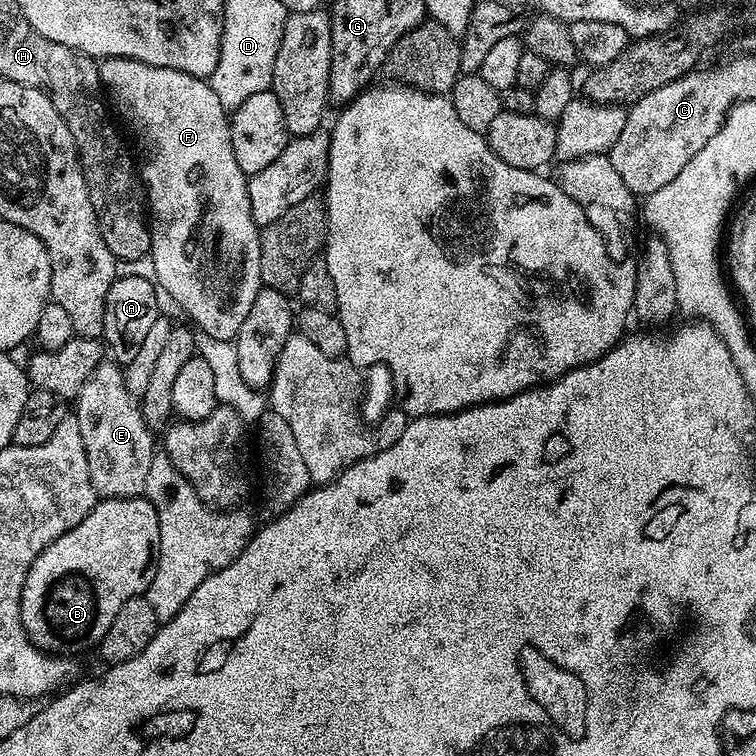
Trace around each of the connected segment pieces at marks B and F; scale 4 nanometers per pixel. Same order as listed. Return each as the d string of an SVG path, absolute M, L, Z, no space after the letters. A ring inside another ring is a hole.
M143 495L97 499L92 512L86 514L86 518L82 518L74 530L50 542L50 546L46 546L46 550L34 558L34 566L30 566L26 574L20 617L30 642L46 653L65 658L75 657L75 652L88 652L91 648L93 651L102 642L106 630L110 630L110 622L114 622L122 605L130 602L130 598L147 593L156 573L159 543L158 514Z
M109 56L99 61L100 83L107 95L116 103L120 116L132 127L136 135L136 144L140 147L139 159L142 163L138 171L146 193L146 203L150 213L150 227L152 230L152 272L159 291L165 297L169 296L186 315L187 319L199 331L210 334L213 338L235 341L238 330L242 330L242 322L246 322L246 314L250 314L250 306L254 306L254 298L258 298L260 289L260 234L261 229L254 222L254 214L250 214L250 194L248 193L248 177L245 176L242 166L238 166L238 158L234 158L234 146L232 145L232 125L230 112L218 102L218 94L214 94L211 83L207 79L191 76L178 70L150 66L146 62L138 62L130 58L118 58Z

